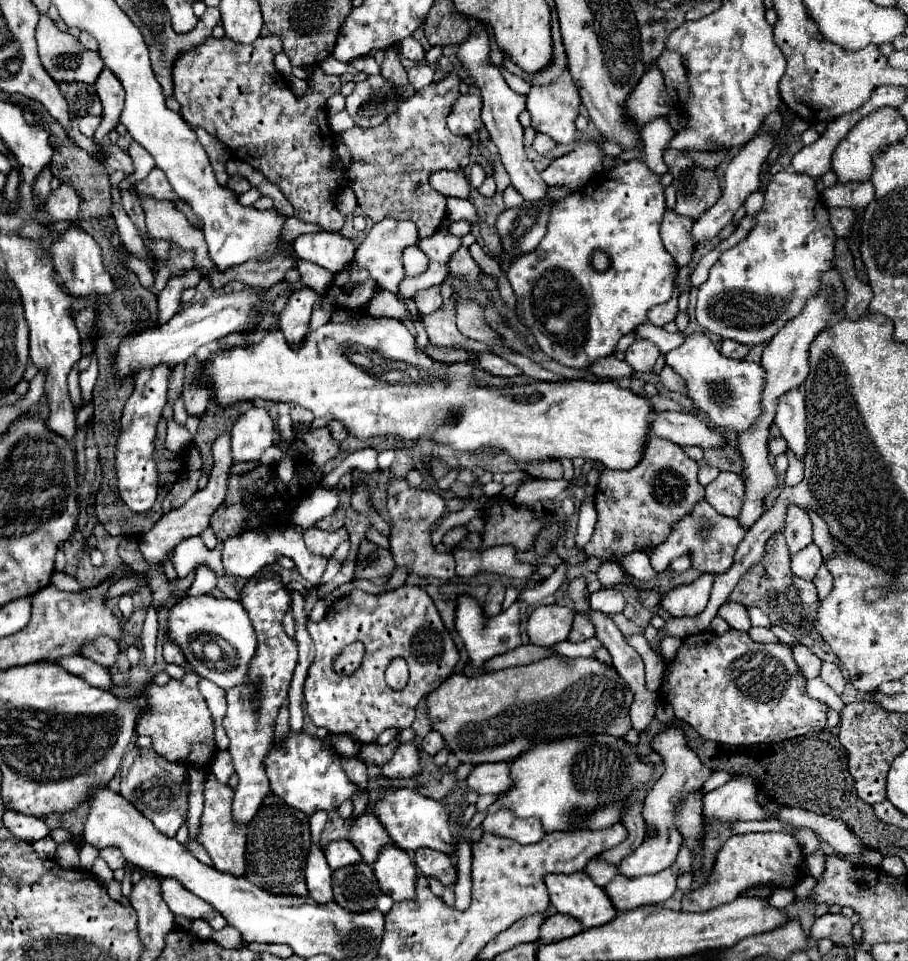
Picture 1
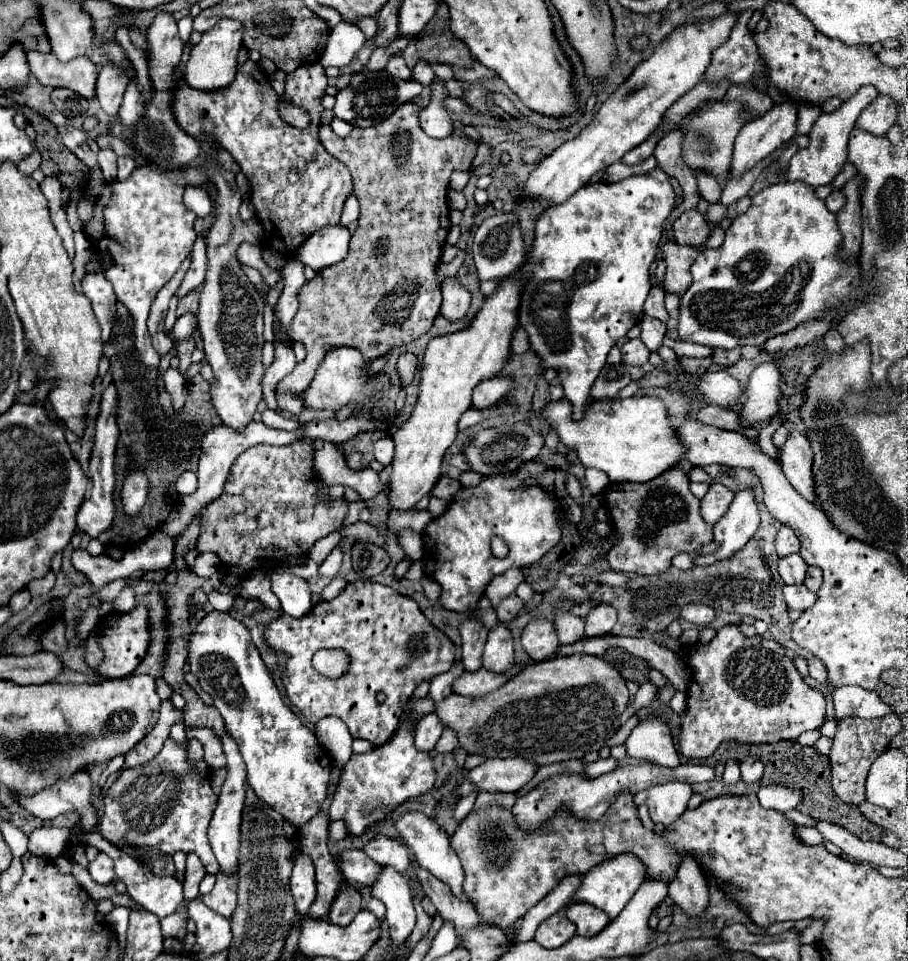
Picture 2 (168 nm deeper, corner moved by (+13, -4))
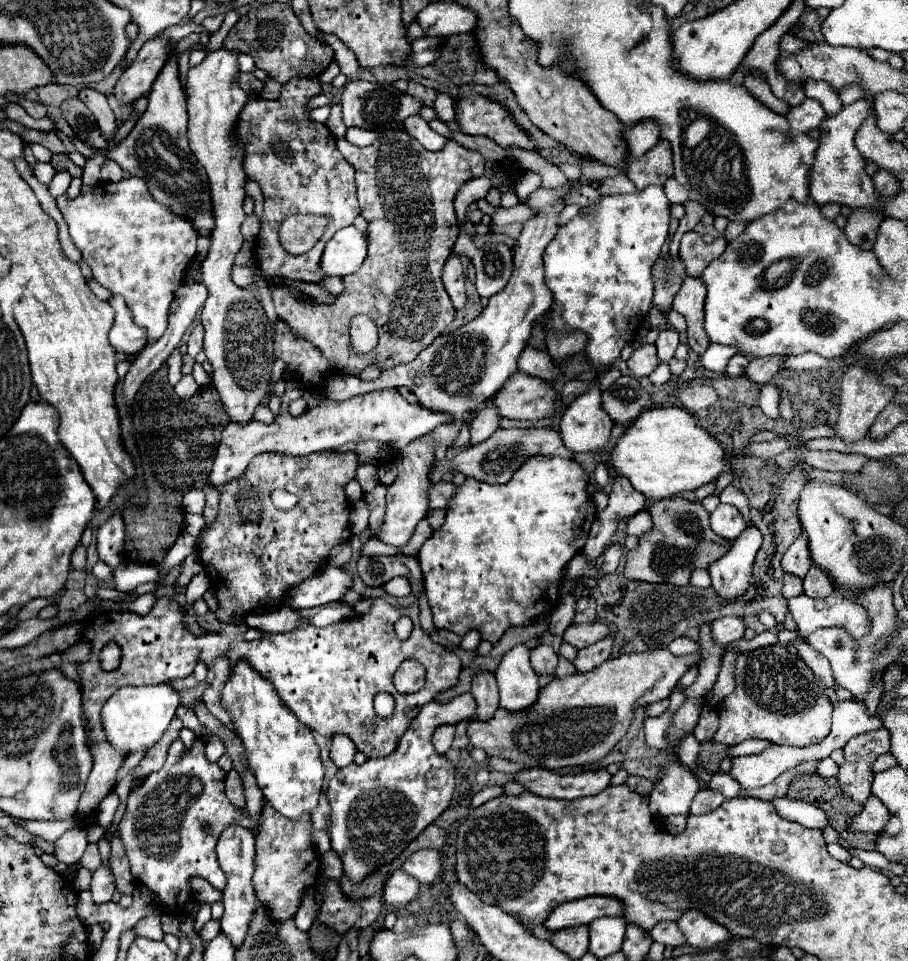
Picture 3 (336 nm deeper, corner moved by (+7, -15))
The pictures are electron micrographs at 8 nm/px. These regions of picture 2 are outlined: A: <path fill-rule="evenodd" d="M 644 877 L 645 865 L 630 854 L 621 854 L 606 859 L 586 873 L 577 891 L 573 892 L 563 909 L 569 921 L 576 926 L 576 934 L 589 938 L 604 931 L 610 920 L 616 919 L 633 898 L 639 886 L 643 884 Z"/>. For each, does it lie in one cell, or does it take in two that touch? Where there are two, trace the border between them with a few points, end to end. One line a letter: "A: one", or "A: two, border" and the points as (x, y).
A: two, border (565, 906), (572, 901), (588, 903), (600, 908), (610, 919)

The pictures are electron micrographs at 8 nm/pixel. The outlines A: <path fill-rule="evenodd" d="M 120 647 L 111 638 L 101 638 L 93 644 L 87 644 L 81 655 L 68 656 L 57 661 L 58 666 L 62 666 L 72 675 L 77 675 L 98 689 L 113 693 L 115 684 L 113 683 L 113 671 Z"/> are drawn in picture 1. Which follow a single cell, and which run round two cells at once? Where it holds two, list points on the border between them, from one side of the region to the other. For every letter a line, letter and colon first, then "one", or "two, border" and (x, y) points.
A: two, border (81, 654), (96, 662), (111, 669)

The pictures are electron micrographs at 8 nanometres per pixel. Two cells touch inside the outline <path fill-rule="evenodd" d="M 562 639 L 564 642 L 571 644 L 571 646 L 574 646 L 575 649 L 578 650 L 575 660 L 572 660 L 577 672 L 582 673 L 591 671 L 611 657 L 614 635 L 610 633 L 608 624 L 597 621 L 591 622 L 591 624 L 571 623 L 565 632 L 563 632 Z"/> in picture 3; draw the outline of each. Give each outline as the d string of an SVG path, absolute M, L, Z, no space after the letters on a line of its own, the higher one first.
M596 621L591 622L591 624L571 623L563 632L562 639L579 651L610 634L608 624L601 622Z
M610 634L601 640L578 651L575 660L572 660L577 672L587 672L603 664L611 657L614 635Z

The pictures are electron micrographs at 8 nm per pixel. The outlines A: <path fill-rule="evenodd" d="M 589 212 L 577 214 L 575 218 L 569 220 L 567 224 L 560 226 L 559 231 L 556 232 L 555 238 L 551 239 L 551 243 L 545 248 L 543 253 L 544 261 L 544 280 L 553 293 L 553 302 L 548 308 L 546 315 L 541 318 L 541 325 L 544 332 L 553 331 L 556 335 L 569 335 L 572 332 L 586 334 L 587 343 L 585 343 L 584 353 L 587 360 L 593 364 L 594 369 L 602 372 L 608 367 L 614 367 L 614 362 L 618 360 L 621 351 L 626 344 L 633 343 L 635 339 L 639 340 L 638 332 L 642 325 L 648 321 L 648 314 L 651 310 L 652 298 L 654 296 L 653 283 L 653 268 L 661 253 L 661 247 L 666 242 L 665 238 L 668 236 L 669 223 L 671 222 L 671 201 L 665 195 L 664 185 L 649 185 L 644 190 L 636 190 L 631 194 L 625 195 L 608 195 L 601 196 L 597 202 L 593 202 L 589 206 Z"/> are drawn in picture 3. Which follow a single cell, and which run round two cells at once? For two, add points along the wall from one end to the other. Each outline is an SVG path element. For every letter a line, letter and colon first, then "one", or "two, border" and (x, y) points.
A: one

